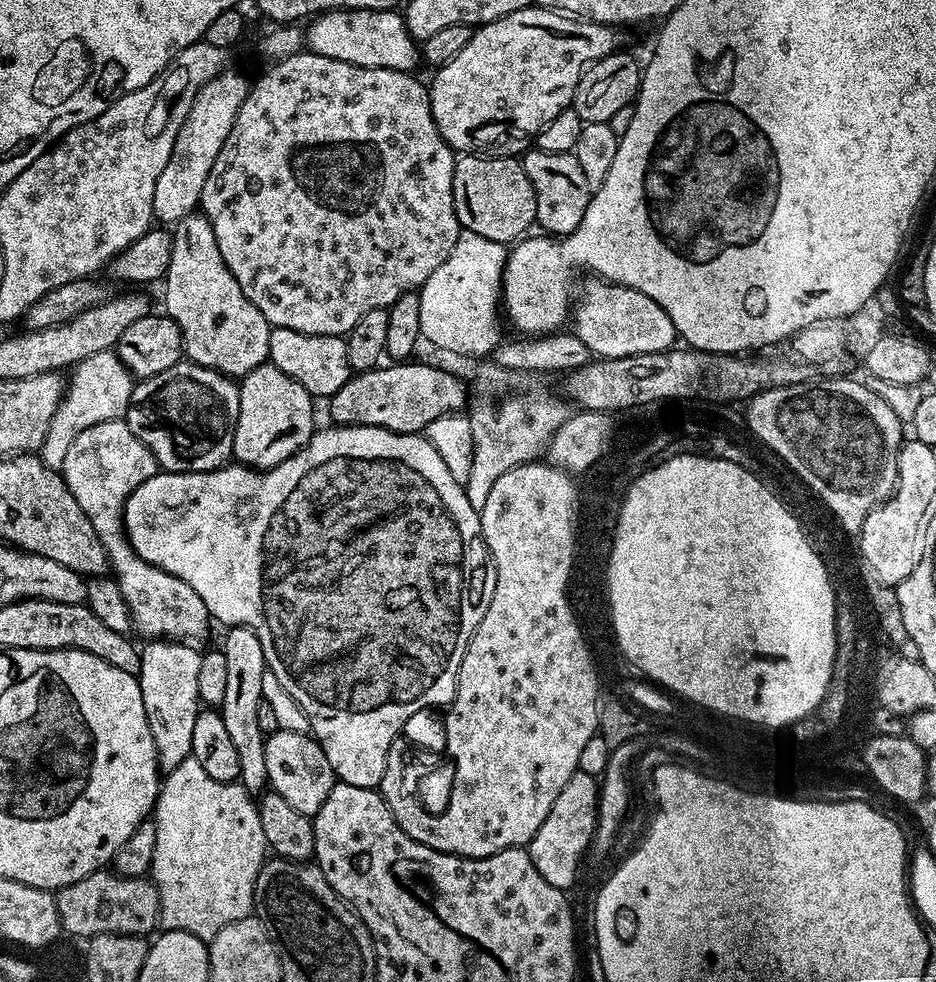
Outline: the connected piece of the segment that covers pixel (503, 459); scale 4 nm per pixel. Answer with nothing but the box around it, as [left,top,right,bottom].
[464,388,569,513]

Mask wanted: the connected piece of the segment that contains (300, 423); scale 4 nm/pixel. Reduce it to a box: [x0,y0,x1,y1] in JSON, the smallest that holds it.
[232,362,314,470]

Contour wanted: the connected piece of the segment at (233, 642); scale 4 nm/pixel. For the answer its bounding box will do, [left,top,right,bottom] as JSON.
[218,626,269,794]

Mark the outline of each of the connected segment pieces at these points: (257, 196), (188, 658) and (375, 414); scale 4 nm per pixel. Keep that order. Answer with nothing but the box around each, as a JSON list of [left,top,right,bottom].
[[198,50,462,337],[140,638,202,774],[327,362,468,433]]

